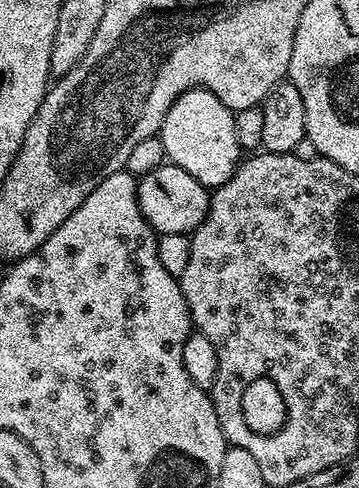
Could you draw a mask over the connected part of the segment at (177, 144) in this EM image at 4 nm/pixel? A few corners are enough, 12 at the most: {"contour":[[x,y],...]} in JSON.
{"contour":[[209,89],[174,102],[165,158],[214,190],[242,160],[233,110]]}

